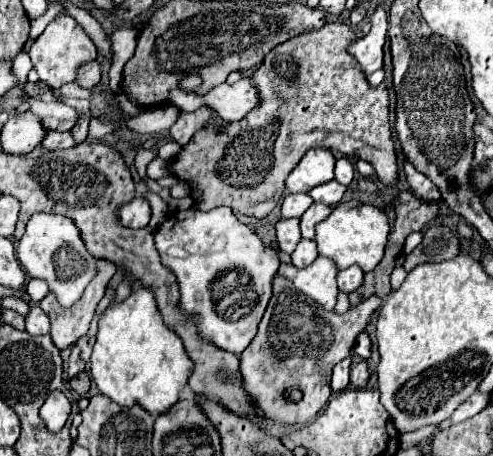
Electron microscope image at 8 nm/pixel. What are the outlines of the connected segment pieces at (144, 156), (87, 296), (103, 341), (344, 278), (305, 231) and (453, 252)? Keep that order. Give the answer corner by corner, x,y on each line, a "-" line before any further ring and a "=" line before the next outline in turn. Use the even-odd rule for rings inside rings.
140,145
137,148
137,154
135,157
135,168
137,168
137,172
139,172
139,176
143,178
143,176
146,176
146,168
147,164
153,160
153,158
156,158
158,156
157,150
152,149
146,149
143,147
143,145
=
99,258
97,260
97,274
91,280
91,284
85,288
85,292
79,298
77,306
61,308
57,304
55,294
47,294
41,300
41,308
45,310
45,314
51,320
53,344
59,350
65,350
65,348
73,346
81,336
87,334
89,324
95,316
95,308
97,308
99,300
103,298
105,286
113,278
115,272
117,272
117,266
113,262
107,262
107,260
=
137,288
125,302
109,306
99,320
89,372
99,392
123,408
139,404
151,416
167,414
193,370
181,338
165,326
151,290
=
351,266
347,270
341,270
337,280
341,292
353,292
363,284
363,270
359,270
359,266
=
311,204
309,210
301,216
301,236
313,240
315,238
315,224
319,224
323,218
327,218
329,212
331,212
329,206
=
429,224
423,232
423,242
405,258
405,270
417,264
451,260
461,252
461,238
447,224

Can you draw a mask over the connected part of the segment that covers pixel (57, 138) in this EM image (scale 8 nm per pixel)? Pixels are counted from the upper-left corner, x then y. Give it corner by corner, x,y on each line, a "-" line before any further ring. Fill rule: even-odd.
51,130
41,144
43,144
45,148
49,148
49,150
73,148
73,146
77,146
77,142
75,142
75,138
73,138
71,132
55,132
55,130

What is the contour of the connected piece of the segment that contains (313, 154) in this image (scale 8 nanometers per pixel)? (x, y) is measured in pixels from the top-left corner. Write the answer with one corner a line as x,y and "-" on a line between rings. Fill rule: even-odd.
311,148
287,176
289,192
309,192
311,188
333,180
335,156
327,148

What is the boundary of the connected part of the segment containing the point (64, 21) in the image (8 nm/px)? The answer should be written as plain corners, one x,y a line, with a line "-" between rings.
57,16
45,28
45,32
35,40
29,56
33,60
35,70
39,72
39,80
47,82
47,86
57,90
63,84
77,78
77,70
79,70
81,64
93,62
97,58
97,48
93,44
93,40
85,34
85,30
71,16

